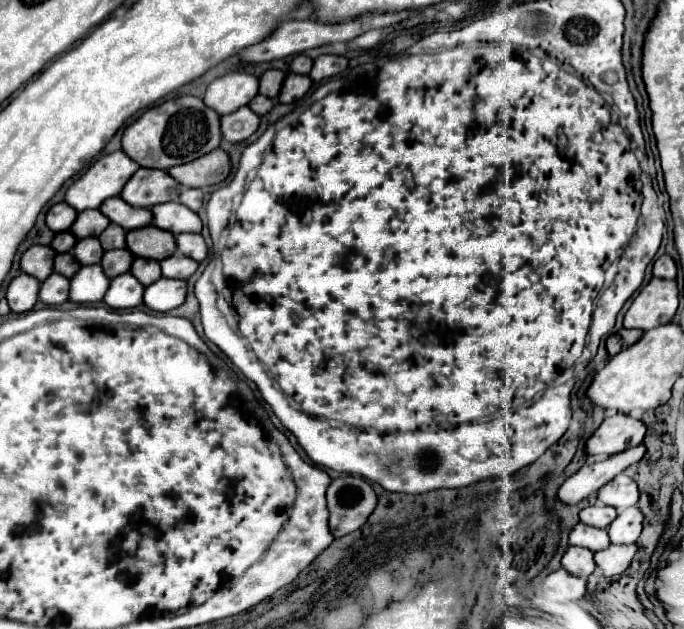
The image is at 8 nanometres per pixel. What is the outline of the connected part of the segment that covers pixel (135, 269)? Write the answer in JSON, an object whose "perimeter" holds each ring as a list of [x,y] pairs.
{"perimeter":[[[134,258],[132,268],[130,268],[130,274],[132,274],[142,286],[150,286],[152,282],[156,282],[156,280],[162,276],[158,262],[154,262],[154,260],[140,260],[140,258]]]}

